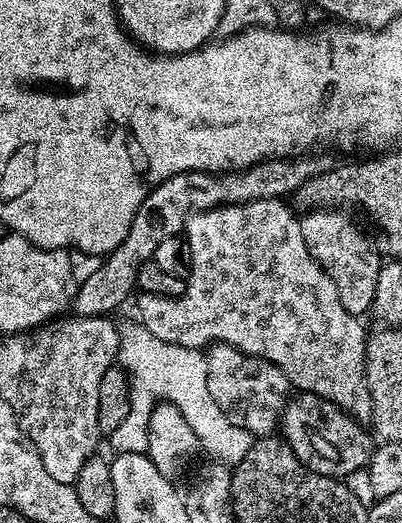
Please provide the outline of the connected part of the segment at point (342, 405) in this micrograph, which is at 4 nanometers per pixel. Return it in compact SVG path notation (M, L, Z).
M281 198L260 199L208 209L207 211L197 211L190 216L190 219L186 222L184 238L188 241L194 268L184 293L176 297L139 294L137 296L139 315L137 315L137 318L142 326L148 329L148 333L152 333L155 337L160 337L160 341L168 341L172 345L206 349L212 343L227 343L236 349L240 349L245 355L255 355L261 359L266 359L269 363L275 363L277 367L282 368L286 378L299 392L311 391L314 395L332 401L342 411L347 411L348 414L353 415L355 419L359 421L369 420L372 413L372 401L366 384L367 328L362 328L363 320L359 316L348 313L348 309L344 309L344 305L340 305L340 293L336 293L336 285L332 285L332 277L328 277L328 273L323 271L322 266L314 260L314 256L311 255L308 245L304 241L299 216L297 214L294 216L284 204L286 203Z

